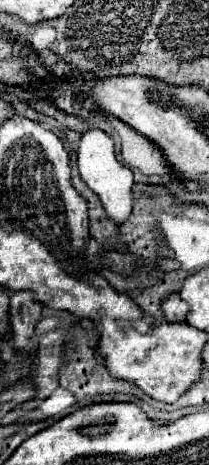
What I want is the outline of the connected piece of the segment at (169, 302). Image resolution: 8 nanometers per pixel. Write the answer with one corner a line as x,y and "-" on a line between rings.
171,293
171,295
163,301
161,309
163,309
163,317
165,317
167,321
175,321
175,323
185,321
185,315
187,315
187,311
189,311
187,303
179,297
179,293

